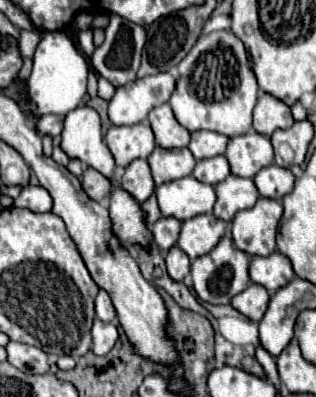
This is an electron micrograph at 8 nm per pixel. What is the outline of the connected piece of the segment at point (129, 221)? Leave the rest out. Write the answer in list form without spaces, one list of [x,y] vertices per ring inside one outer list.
[[[123,189],[111,191],[111,223],[113,231],[119,237],[121,245],[131,249],[131,245],[147,245],[151,243],[151,237],[147,235],[147,223],[145,213],[139,207],[139,203]]]

